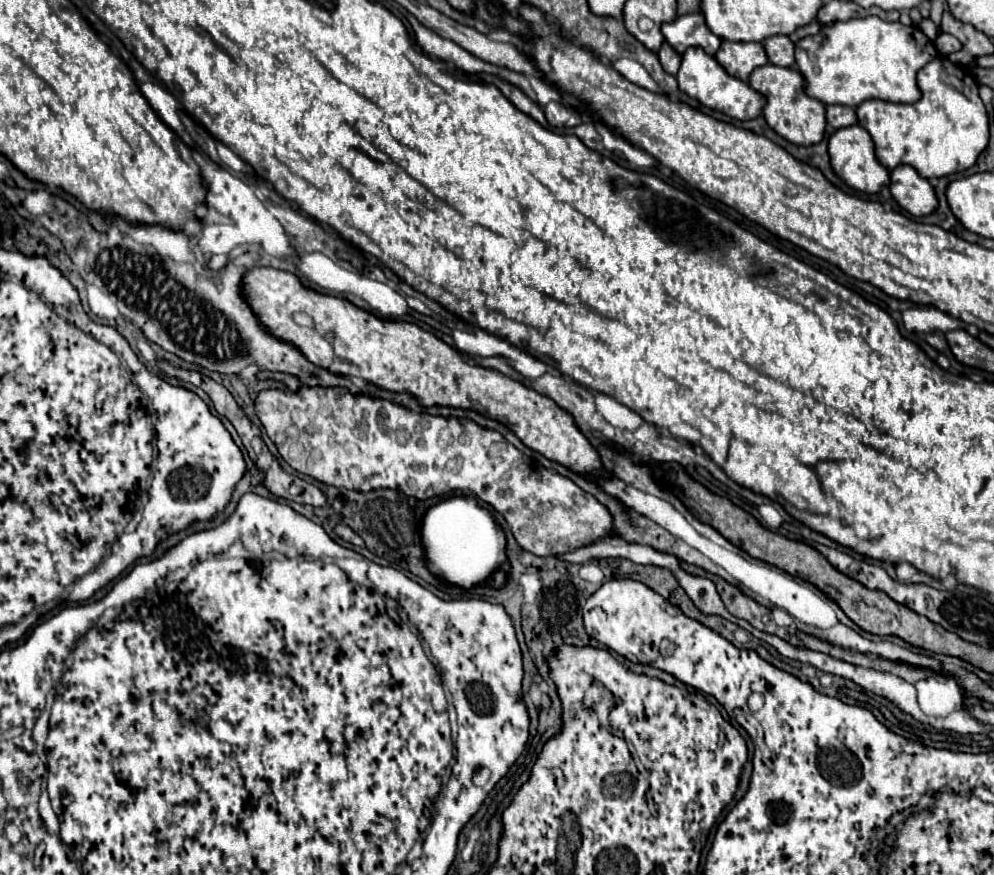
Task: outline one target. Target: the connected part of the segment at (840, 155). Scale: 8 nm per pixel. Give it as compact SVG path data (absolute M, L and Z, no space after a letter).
M851 125L851 127L843 127L837 129L831 139L829 139L829 157L831 157L831 167L833 171L853 189L857 191L865 191L865 193L877 193L883 187L891 185L889 179L889 169L885 169L877 155L875 155L875 147L873 147L873 139L871 135L861 127L861 125Z

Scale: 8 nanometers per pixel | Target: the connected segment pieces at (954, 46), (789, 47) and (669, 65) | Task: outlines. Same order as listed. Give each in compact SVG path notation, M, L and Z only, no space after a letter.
M941 33L941 35L935 39L935 45L937 45L939 53L945 53L945 55L955 53L955 51L961 49L961 43L959 43L953 35L945 35L945 33Z
M775 35L763 41L767 57L773 65L793 67L795 65L795 43L785 35Z
M669 43L661 45L661 49L659 49L659 61L661 61L661 65L663 65L663 69L667 73L677 75L679 65L681 65L681 55L673 47L669 47Z

